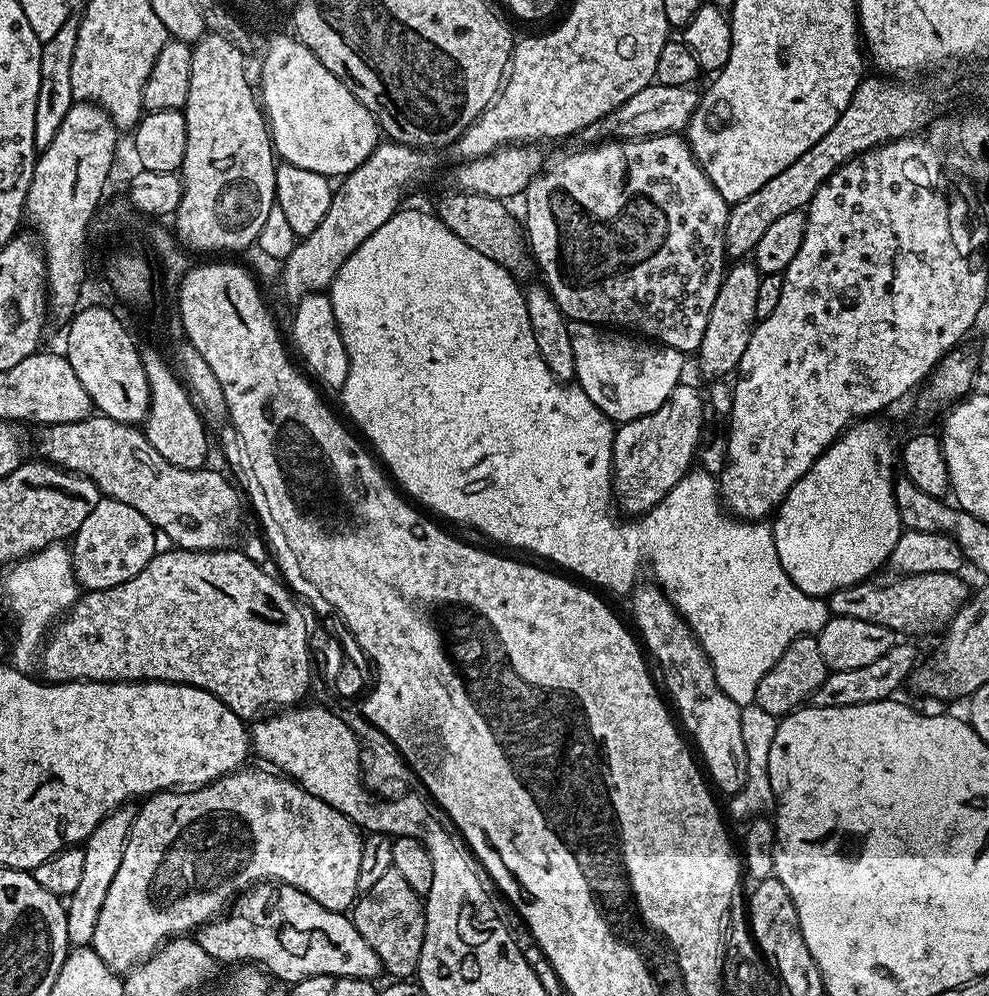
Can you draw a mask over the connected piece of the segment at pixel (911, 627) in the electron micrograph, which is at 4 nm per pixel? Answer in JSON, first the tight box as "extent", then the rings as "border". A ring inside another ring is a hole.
{"extent":[827,572,970,634],"border":[[[920,572],[917,576],[901,575],[900,580],[889,584],[865,582],[846,586],[827,597],[829,613],[832,616],[862,618],[862,622],[874,622],[890,629],[893,634],[920,632],[935,624],[947,625],[961,606],[967,602],[970,587],[963,575],[955,572]]]}

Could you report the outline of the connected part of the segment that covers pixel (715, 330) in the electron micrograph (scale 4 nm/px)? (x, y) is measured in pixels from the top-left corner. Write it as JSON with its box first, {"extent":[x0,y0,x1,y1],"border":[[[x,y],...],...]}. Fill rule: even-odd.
{"extent":[698,262,761,377],"border":[[[736,262],[725,271],[710,310],[710,319],[706,321],[706,334],[702,334],[698,349],[700,368],[706,375],[731,377],[739,369],[742,354],[746,354],[746,346],[750,346],[752,332],[758,323],[756,307],[761,279],[760,271],[752,262]]]}

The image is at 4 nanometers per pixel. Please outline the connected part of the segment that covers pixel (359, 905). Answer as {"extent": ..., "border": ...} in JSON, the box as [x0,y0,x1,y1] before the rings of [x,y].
{"extent":[350,870,424,978],"border":[[[389,870],[374,882],[370,891],[363,893],[362,898],[355,901],[354,907],[350,912],[352,925],[366,938],[366,943],[370,945],[370,950],[378,954],[383,971],[389,972],[392,978],[412,978],[416,974],[416,963],[422,954],[422,942],[424,941],[424,910],[421,901],[416,893],[406,886],[406,880],[402,874],[395,870]]]}

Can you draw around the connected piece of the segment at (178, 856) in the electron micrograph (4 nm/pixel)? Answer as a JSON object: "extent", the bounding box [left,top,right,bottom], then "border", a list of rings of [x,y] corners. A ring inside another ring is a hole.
{"extent":[90,766,364,974],"border":[[[245,766],[229,775],[223,776],[213,784],[205,784],[200,788],[158,792],[147,797],[144,805],[139,805],[136,817],[132,823],[132,833],[128,835],[126,850],[122,854],[122,866],[118,866],[118,874],[114,874],[114,882],[110,882],[110,890],[106,890],[106,902],[102,902],[102,910],[98,910],[98,926],[94,926],[94,938],[90,947],[106,962],[106,966],[117,974],[126,974],[131,968],[149,960],[159,950],[160,945],[169,938],[175,938],[199,929],[201,924],[209,923],[221,915],[242,892],[261,882],[279,882],[289,884],[302,890],[314,902],[326,906],[331,912],[347,913],[353,907],[358,893],[358,865],[362,862],[362,846],[364,841],[357,825],[347,820],[334,806],[322,802],[314,794],[300,787],[295,780],[285,778],[272,770],[255,772],[251,766]]]}

